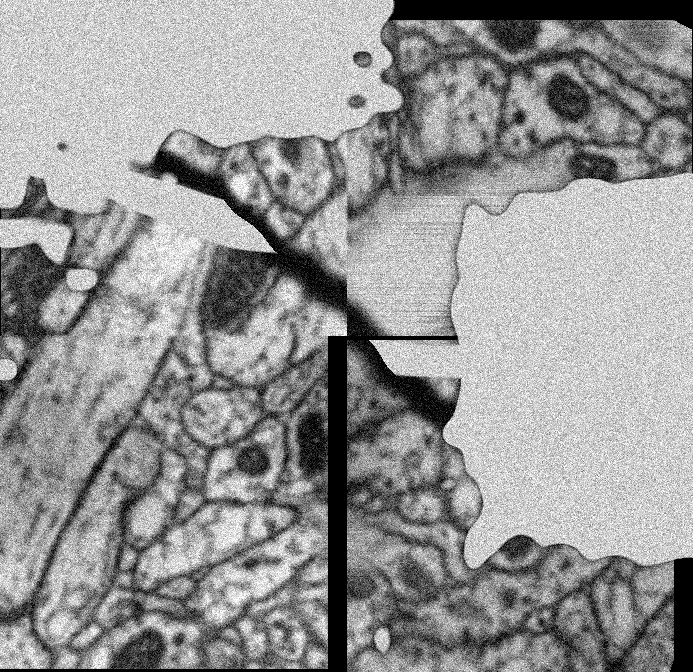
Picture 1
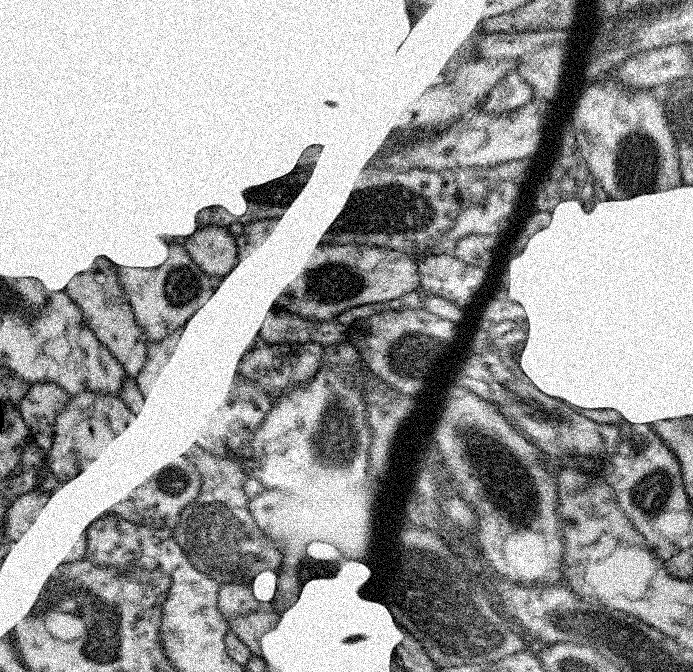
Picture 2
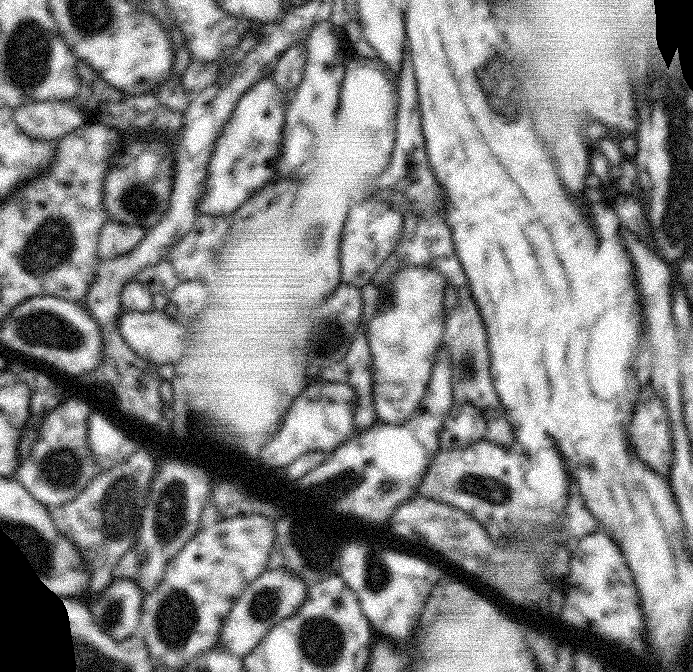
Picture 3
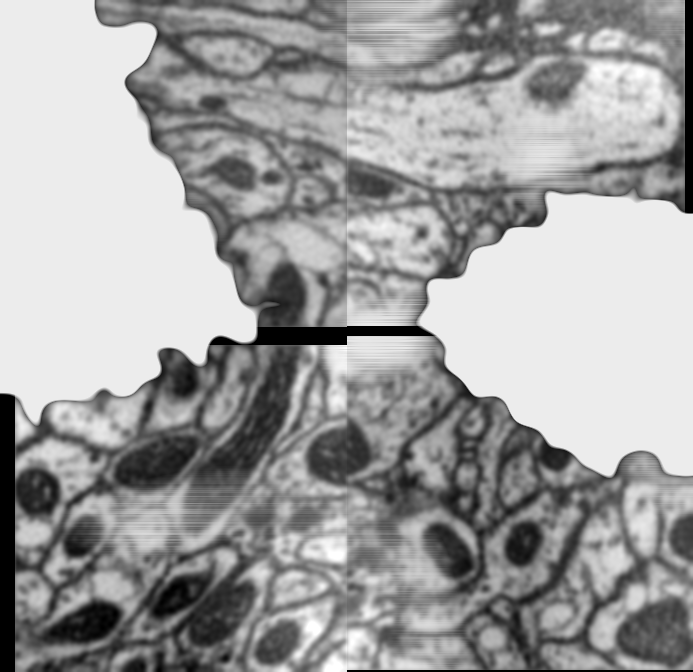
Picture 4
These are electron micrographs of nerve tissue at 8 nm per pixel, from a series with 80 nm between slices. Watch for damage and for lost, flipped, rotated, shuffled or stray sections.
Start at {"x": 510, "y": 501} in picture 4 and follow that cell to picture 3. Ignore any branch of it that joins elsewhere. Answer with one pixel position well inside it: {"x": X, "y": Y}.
{"x": 114, "y": 239}

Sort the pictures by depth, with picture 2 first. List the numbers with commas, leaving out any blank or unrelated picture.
2, 1, 4, 3

